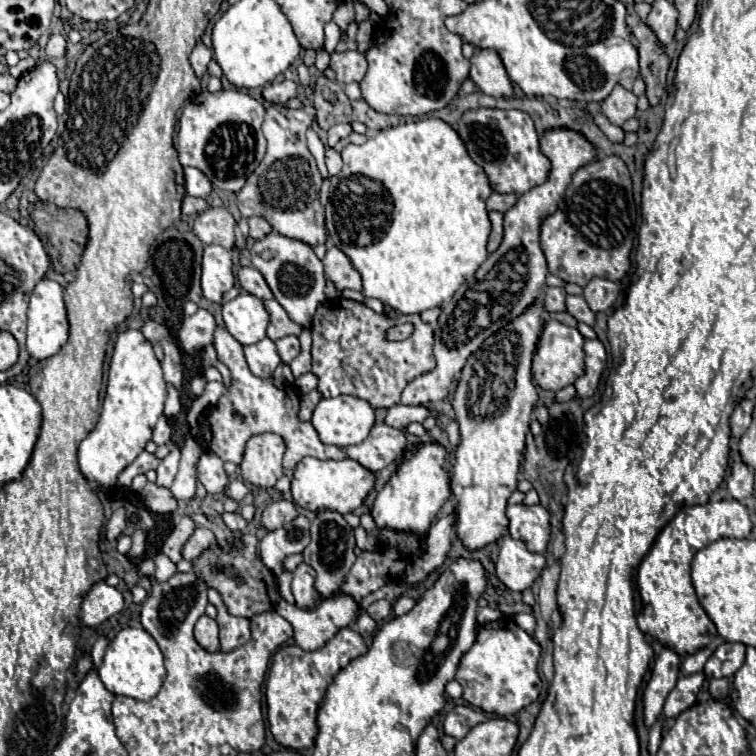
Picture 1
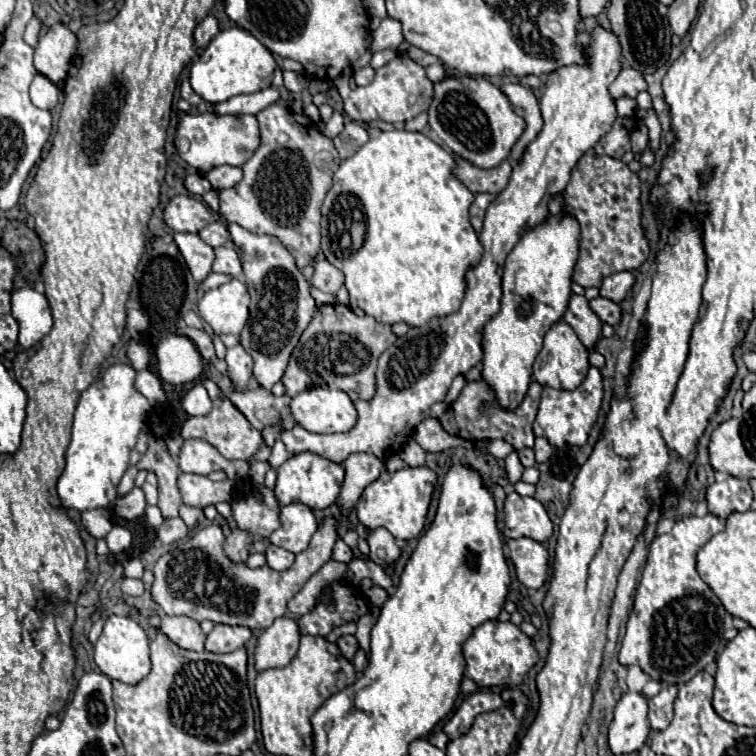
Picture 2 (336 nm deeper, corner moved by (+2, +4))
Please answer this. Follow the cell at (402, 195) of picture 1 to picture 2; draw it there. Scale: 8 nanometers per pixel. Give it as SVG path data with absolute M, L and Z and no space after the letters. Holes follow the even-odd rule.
M404 128L392 130L392 132L380 132L378 136L370 138L352 158L346 158L340 162L340 168L334 174L334 184L328 190L324 204L322 204L322 252L330 264L334 264L338 270L346 276L346 288L350 294L350 308L362 308L368 316L376 318L382 324L396 324L406 322L408 326L424 326L434 316L446 316L458 310L464 292L466 292L466 272L474 268L480 262L482 256L482 244L470 224L468 208L474 200L474 194L454 176L456 170L456 158L452 152L438 146L438 142L430 140L422 132L408 132Z

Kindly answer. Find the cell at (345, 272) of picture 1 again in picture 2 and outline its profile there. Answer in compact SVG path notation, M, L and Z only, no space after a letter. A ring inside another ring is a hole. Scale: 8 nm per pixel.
M320 256L314 262L314 276L312 276L312 286L316 286L322 292L328 294L336 294L340 290L340 286L344 284L344 274L332 266L324 256Z

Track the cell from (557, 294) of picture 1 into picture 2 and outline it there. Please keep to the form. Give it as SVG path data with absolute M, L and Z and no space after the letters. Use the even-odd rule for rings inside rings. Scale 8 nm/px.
M572 294L570 296L570 302L568 302L568 308L564 312L564 322L570 324L574 328L574 332L578 334L578 338L582 340L582 344L592 350L596 340L600 338L600 328L602 328L602 322L600 318L590 310L588 306L588 300L584 296L578 296L578 294Z

